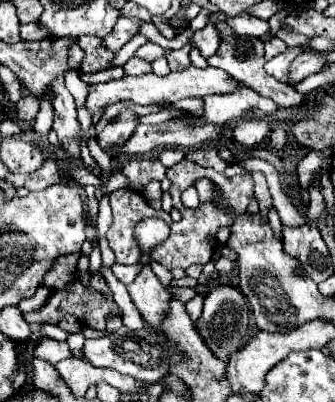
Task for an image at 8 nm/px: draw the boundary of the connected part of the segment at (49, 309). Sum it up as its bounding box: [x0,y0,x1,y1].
[23,269,121,331]

